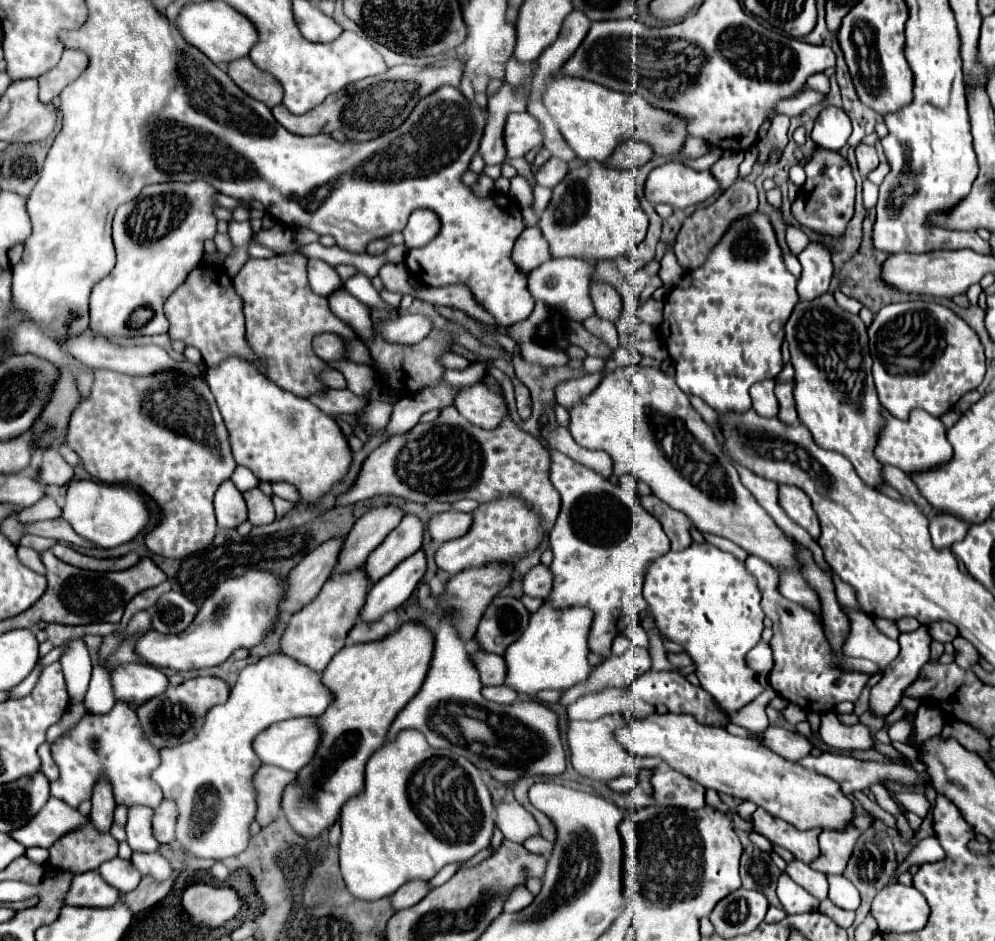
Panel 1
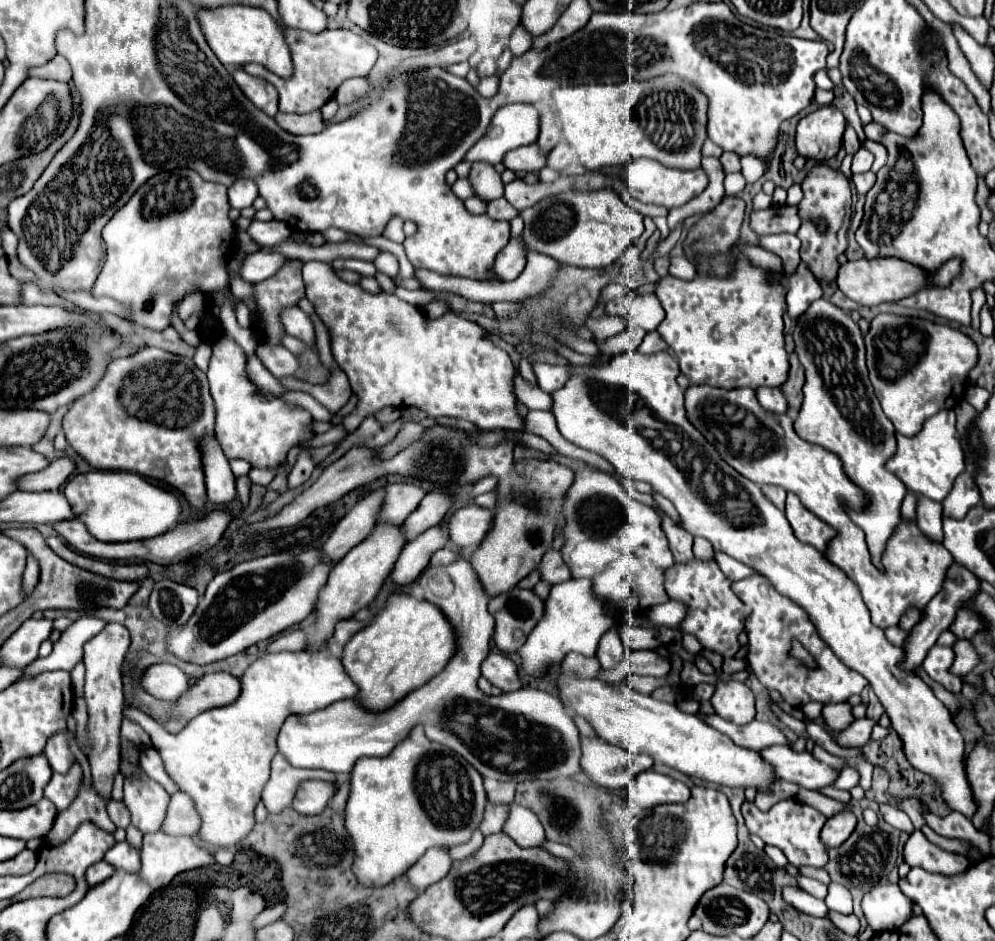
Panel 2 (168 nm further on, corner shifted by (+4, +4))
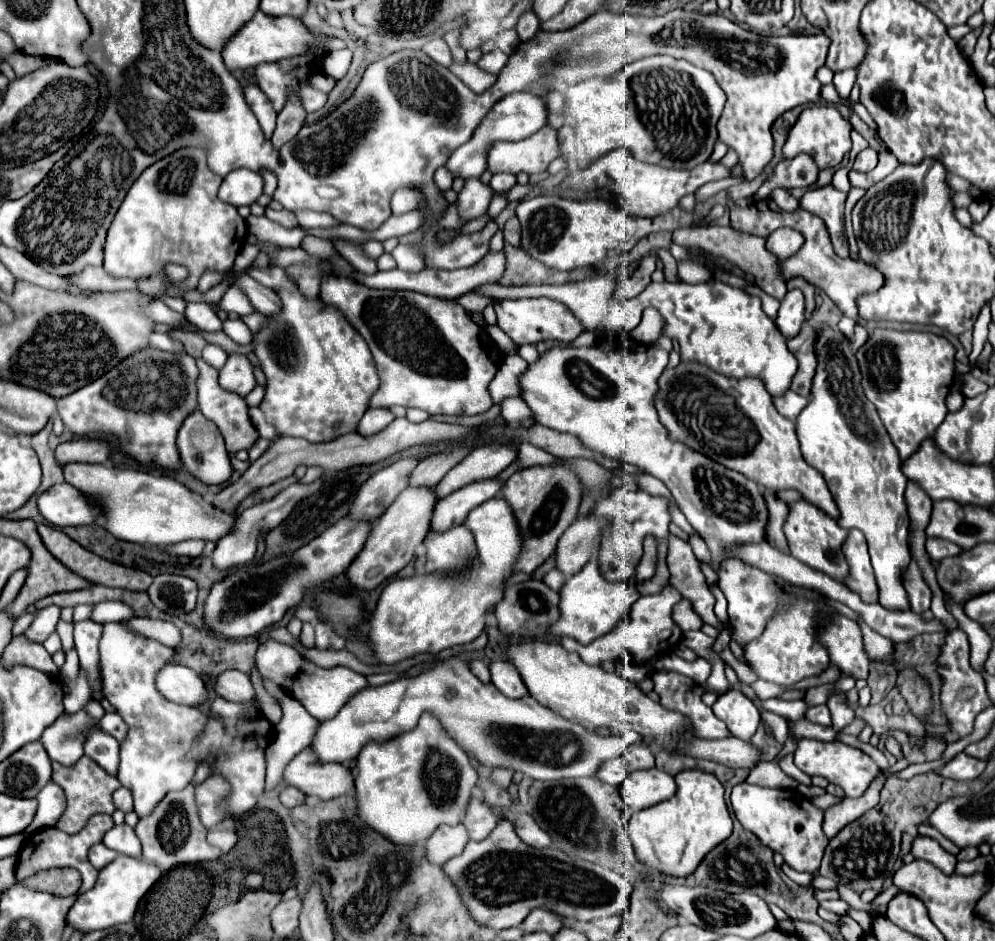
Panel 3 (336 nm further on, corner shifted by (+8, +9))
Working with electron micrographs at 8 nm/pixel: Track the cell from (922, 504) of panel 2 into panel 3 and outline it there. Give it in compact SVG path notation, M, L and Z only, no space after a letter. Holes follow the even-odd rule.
M927 538L927 554L933 560L943 560L943 558L951 558L951 556L959 556L963 554L963 548L955 546L947 540L939 540L939 538Z

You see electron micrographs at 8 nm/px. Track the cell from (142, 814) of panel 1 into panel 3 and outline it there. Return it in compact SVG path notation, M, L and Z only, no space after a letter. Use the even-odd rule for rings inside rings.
M103 624L103 634L99 640L99 674L103 696L127 724L127 736L121 742L121 764L117 778L133 792L135 812L139 818L151 814L151 810L169 790L181 790L191 782L197 762L185 760L185 756L191 750L193 740L203 734L209 718L197 708L169 702L157 690L157 672L165 664L173 662L175 654L175 648L171 650L157 640L137 636L125 624Z

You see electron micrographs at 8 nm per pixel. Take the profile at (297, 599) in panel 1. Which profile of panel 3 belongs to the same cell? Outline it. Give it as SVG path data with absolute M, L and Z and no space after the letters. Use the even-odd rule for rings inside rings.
M401 458L391 466L375 472L359 490L349 514L357 520L379 518L393 504L393 500L409 486L409 478L415 470L415 464L419 464L419 458Z

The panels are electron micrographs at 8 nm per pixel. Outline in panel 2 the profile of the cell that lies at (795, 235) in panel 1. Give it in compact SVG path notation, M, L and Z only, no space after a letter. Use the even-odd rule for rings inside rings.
M781 233L781 235L767 235L761 239L761 245L773 253L777 253L783 263L785 263L785 271L787 275L791 275L795 271L795 267L799 265L801 257L799 257L799 247L801 247L801 241L797 239L797 235L787 235L787 233Z

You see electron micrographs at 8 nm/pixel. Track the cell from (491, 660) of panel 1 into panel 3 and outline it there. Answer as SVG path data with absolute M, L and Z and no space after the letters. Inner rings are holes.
M497 660L497 662L493 662L489 666L489 670L491 670L491 682L505 696L509 696L509 698L523 698L523 696L529 694L525 684L523 684L523 680L521 680L521 676L517 674L517 670L511 664L507 664L503 660Z

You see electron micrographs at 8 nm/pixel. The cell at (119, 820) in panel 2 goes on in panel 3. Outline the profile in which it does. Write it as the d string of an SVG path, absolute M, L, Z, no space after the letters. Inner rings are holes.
M119 788L119 790L113 794L113 802L115 802L115 806L117 806L119 810L123 810L125 814L133 810L133 796L131 796L131 792L129 792L127 788Z

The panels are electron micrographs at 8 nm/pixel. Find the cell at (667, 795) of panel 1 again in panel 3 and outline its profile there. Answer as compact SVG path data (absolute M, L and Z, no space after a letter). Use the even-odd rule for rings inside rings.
M659 768L631 772L631 776L627 776L627 780L621 786L621 796L633 812L669 800L673 794L675 794L673 776Z

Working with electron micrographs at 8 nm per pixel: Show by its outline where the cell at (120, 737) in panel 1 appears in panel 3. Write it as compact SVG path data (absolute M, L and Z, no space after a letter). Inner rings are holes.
M49 782L37 794L37 802L39 802L37 814L35 814L33 822L29 824L29 828L25 832L35 832L35 830L41 830L41 828L51 828L51 826L57 824L57 820L65 812L65 794L63 794L63 790L55 782Z

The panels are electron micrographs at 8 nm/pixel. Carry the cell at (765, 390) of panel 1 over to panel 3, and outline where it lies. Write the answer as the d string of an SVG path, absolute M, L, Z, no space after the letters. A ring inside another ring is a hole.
M789 390L789 392L785 392L785 396L779 396L773 402L775 402L775 408L781 412L781 416L785 416L785 418L789 418L789 420L795 422L797 416L799 416L799 412L807 406L809 400Z

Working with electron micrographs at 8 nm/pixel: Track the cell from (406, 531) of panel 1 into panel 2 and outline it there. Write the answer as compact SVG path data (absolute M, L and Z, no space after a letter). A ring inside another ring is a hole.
M429 493L429 495L425 495L423 501L417 505L415 513L411 513L411 517L407 517L403 521L401 531L403 531L405 541L413 541L427 527L439 525L441 519L445 517L449 505L451 505L451 499L447 495L441 495L441 493Z

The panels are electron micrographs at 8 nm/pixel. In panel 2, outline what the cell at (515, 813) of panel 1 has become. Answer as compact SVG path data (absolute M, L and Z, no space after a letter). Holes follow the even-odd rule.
M509 805L507 821L503 823L503 831L519 845L519 847L539 847L545 841L543 825L531 809L521 805Z

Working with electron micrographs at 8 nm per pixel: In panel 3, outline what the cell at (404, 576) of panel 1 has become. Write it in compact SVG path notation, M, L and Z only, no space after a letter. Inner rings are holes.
M487 478L487 480L467 484L455 492L451 492L449 496L441 498L433 512L431 530L437 530L437 528L447 530L451 526L461 524L473 508L477 508L485 500L495 498L499 494L501 486L503 486L503 482L499 478Z

